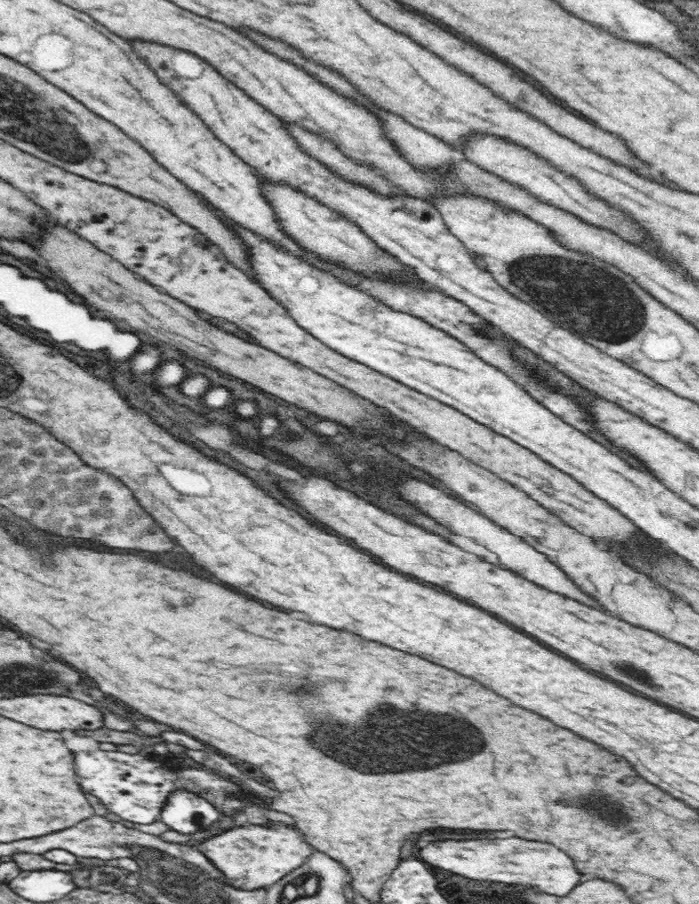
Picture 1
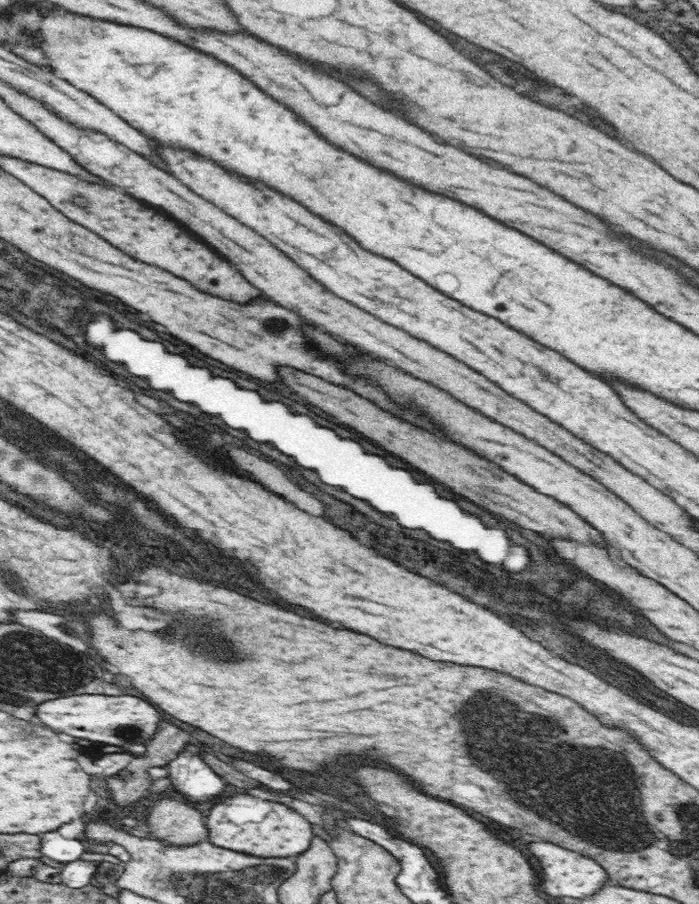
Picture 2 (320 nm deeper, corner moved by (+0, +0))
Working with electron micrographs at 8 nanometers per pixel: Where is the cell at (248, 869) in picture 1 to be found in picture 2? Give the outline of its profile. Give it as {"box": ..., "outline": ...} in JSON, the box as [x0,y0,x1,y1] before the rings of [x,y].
{"box":[208,794,312,858],"outline":[[[236,794],[214,806],[208,814],[210,842],[236,852],[252,856],[290,856],[294,858],[307,851],[312,844],[312,824],[298,812],[284,804],[254,798],[250,794]]]}

